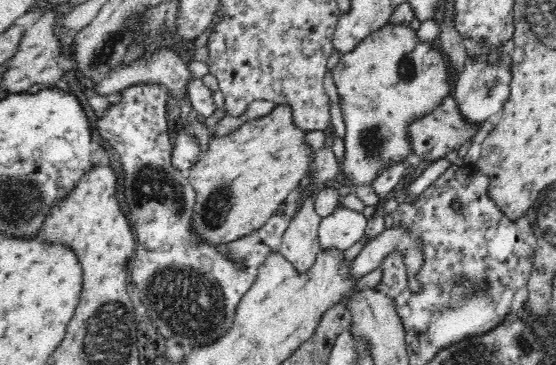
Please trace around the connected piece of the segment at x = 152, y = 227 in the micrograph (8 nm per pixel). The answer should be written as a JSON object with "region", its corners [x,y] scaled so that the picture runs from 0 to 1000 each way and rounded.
{"region":[[[245,227],[219,249],[212,266],[200,274],[198,293],[174,329],[173,356],[183,384],[198,405],[198,422],[212,425],[219,460],[219,534],[230,573],[230,600],[237,605],[245,682],[241,721],[237,721],[239,775],[252,789],[250,811],[263,838],[264,863],[281,879],[288,918],[313,923],[318,940],[333,953],[374,945],[399,923],[421,879],[424,836],[439,814],[446,786],[460,770],[464,726],[478,710],[489,682],[502,682],[513,627],[522,600],[529,595],[536,556],[523,545],[516,553],[509,592],[489,592],[468,627],[428,658],[419,679],[410,671],[374,674],[371,663],[356,668],[351,660],[342,600],[349,584],[353,526],[349,510],[324,466],[309,449],[311,400],[302,356],[300,285],[309,266],[308,249],[288,227]]]}

